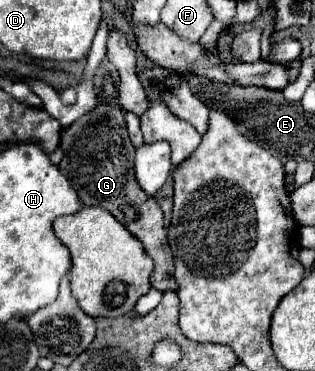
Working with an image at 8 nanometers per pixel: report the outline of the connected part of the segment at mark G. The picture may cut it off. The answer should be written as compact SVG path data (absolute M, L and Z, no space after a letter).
M112 78L104 80L100 102L74 124L62 130L60 148L64 152L60 160L60 172L76 188L84 206L100 206L108 210L128 232L132 232L144 246L146 254L154 260L154 272L150 276L152 288L176 290L176 280L172 276L172 252L164 234L164 216L154 198L150 198L138 186L134 178L134 146L126 132L124 110L116 102L116 86Z

